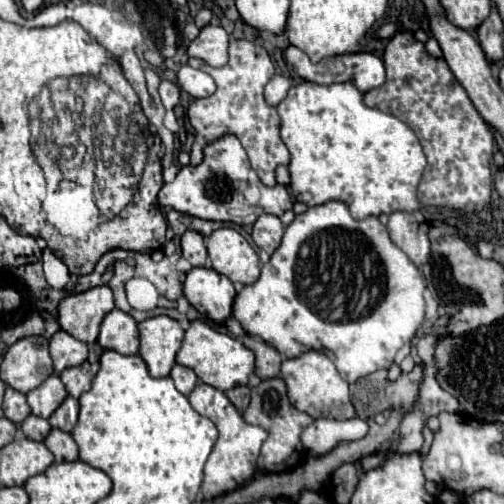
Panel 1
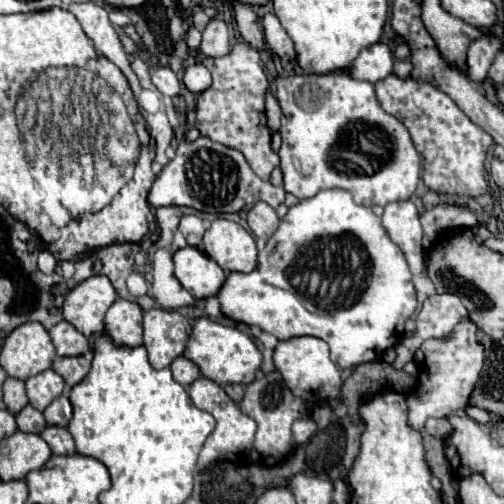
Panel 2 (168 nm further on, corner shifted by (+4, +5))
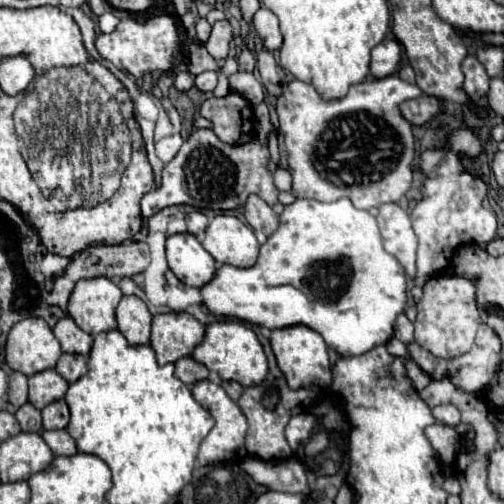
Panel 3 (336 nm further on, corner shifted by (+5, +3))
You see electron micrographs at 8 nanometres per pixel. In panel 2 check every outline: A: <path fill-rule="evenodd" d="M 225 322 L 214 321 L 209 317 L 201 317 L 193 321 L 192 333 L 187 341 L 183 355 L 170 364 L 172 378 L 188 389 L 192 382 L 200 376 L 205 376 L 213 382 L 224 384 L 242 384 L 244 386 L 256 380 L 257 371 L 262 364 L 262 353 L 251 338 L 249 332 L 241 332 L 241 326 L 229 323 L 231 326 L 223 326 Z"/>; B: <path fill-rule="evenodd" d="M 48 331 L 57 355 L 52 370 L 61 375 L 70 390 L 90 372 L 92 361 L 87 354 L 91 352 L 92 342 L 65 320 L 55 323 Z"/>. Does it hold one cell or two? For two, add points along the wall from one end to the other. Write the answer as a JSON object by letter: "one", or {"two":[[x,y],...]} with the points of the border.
{"A":{"two":[[182,355],[190,359],[198,367],[201,375]]},"B":{"two":[[86,355],[71,355],[57,356]]}}

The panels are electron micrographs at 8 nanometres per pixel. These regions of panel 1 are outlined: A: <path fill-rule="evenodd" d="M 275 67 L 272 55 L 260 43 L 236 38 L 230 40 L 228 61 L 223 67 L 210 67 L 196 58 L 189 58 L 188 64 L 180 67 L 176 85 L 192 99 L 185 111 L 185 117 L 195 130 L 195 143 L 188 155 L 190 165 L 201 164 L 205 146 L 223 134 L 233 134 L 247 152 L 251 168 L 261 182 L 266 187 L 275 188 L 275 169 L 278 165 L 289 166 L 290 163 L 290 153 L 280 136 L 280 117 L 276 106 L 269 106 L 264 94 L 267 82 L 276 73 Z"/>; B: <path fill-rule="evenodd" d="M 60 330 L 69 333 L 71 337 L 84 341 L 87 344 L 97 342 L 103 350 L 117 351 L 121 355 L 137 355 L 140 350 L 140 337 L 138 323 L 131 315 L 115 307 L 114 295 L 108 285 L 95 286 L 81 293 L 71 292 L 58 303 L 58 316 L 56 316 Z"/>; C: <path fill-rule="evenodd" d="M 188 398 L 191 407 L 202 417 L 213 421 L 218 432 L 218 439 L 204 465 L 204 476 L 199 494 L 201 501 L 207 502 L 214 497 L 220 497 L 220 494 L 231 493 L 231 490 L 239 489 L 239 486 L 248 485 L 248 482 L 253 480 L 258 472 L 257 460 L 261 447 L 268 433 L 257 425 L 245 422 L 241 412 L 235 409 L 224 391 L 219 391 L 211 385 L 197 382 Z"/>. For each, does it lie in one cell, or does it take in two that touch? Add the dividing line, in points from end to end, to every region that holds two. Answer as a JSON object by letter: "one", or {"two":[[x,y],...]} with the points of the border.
{"A":{"two":[[188,65],[204,71],[215,85],[215,89],[208,96],[192,99]]},"B":{"two":[[115,308],[111,309],[100,322],[96,341]]},"C":"one"}

